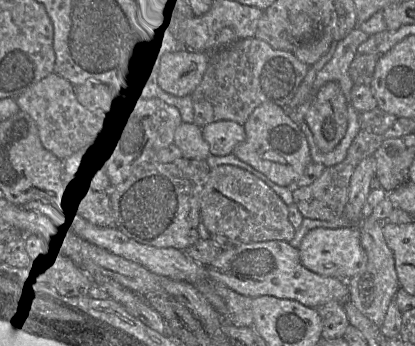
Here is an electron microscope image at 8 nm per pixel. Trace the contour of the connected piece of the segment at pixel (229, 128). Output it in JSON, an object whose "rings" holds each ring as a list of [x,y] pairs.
{"rings":[[[231,120],[216,121],[202,127],[202,135],[213,156],[233,153],[234,148],[246,137],[244,125]]]}

